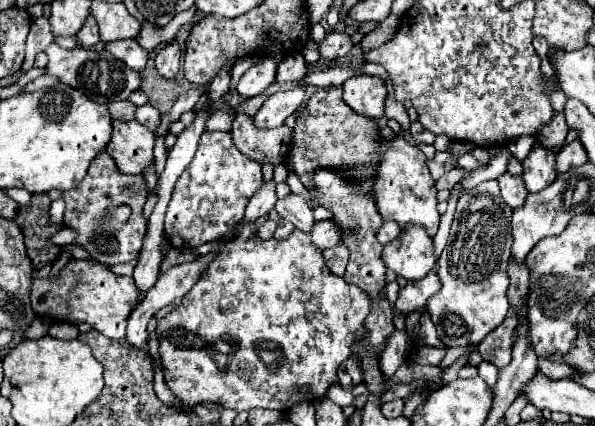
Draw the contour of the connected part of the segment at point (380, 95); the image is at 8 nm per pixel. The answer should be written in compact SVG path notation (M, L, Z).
M355 75L343 83L343 101L359 115L385 117L387 87L385 81L371 75Z

